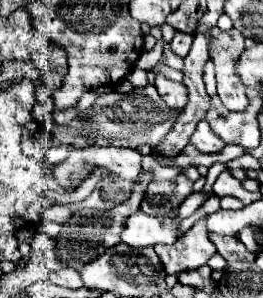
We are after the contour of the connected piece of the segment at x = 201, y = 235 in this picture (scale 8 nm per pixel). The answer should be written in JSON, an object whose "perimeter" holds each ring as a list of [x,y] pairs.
{"perimeter":[[[205,217],[199,219],[173,245],[155,245],[155,251],[161,257],[163,271],[167,271],[167,275],[179,275],[185,269],[201,267],[211,255],[217,253],[213,241],[209,239]]]}

